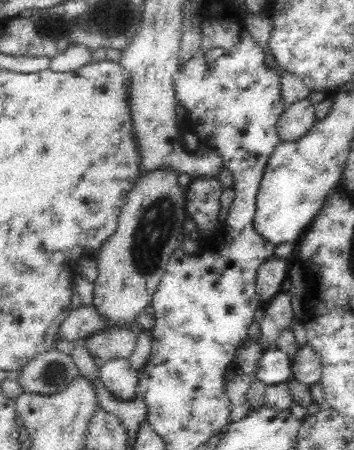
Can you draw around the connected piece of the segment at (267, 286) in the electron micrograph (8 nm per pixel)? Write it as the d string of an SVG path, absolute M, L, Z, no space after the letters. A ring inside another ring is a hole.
M272 255L257 272L256 291L259 301L265 306L282 290L282 282L289 276L289 260Z

